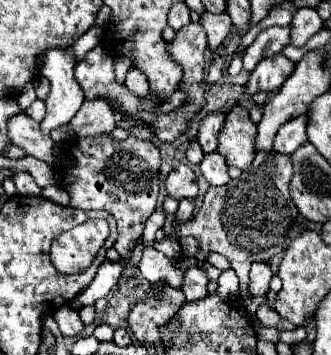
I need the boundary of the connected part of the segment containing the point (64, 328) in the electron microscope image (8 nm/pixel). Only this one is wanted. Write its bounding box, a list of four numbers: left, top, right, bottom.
[54,304,84,336]

